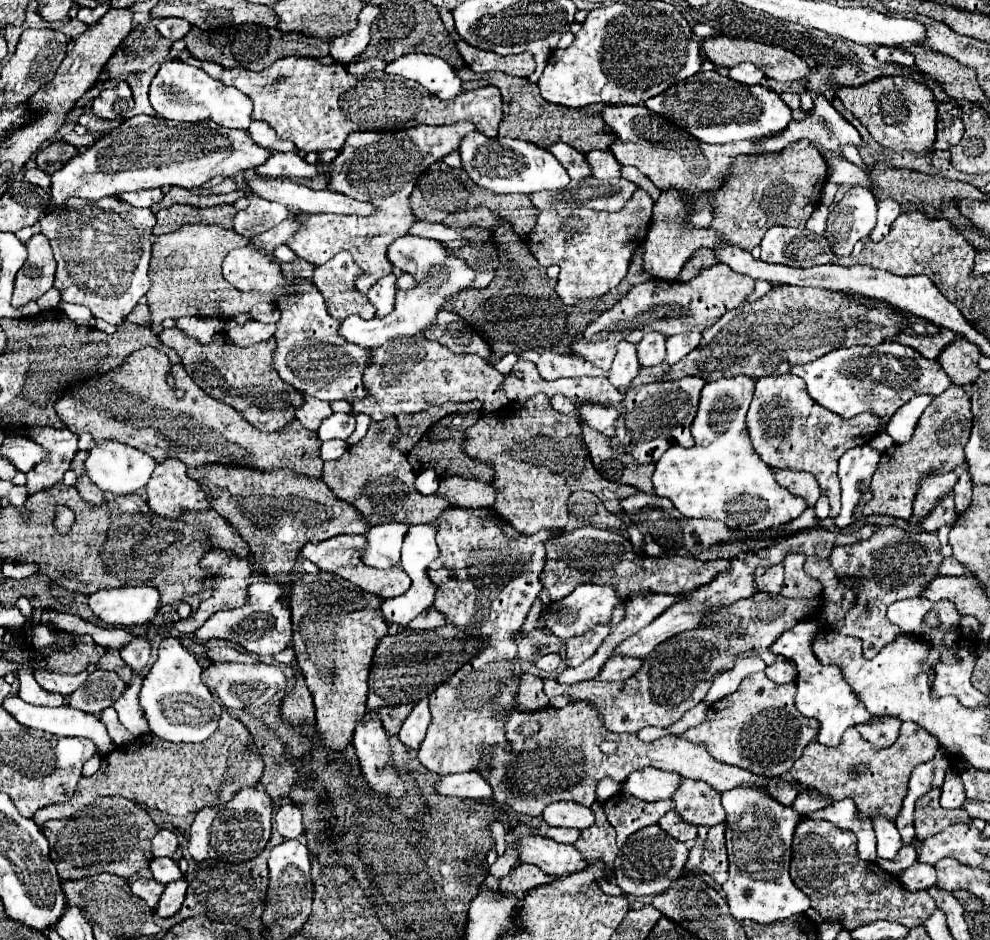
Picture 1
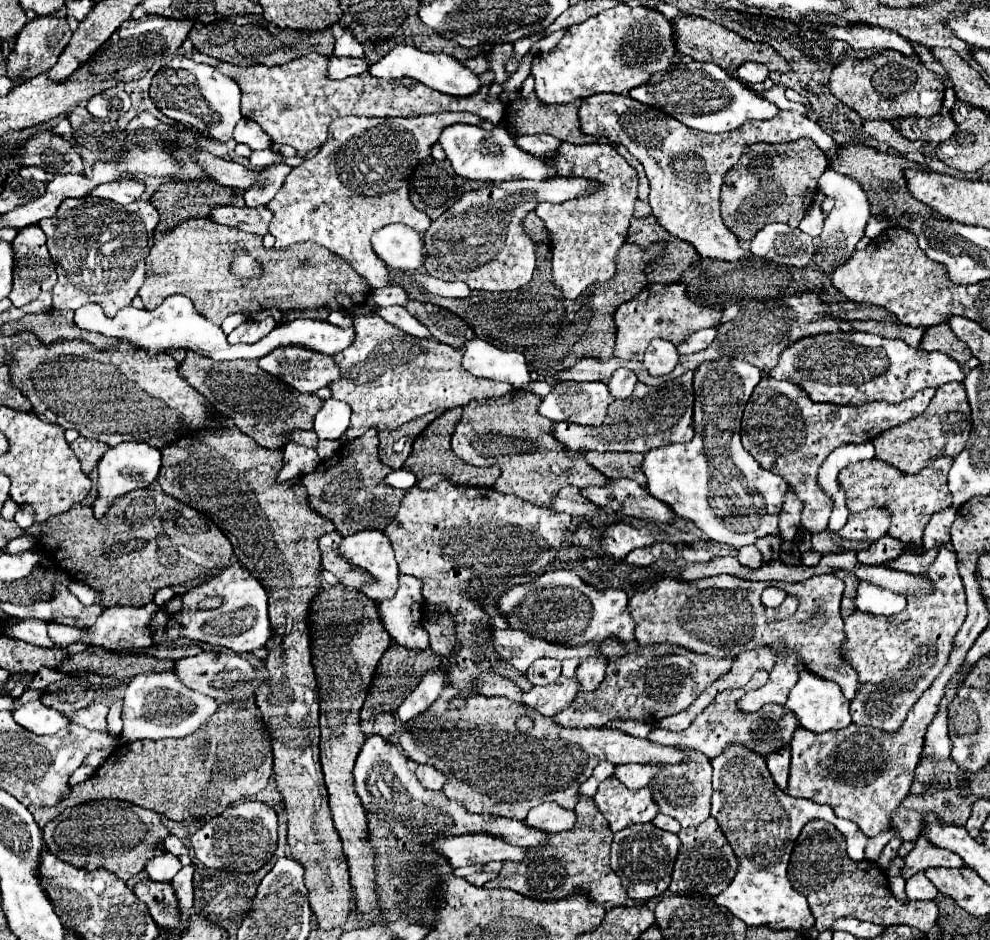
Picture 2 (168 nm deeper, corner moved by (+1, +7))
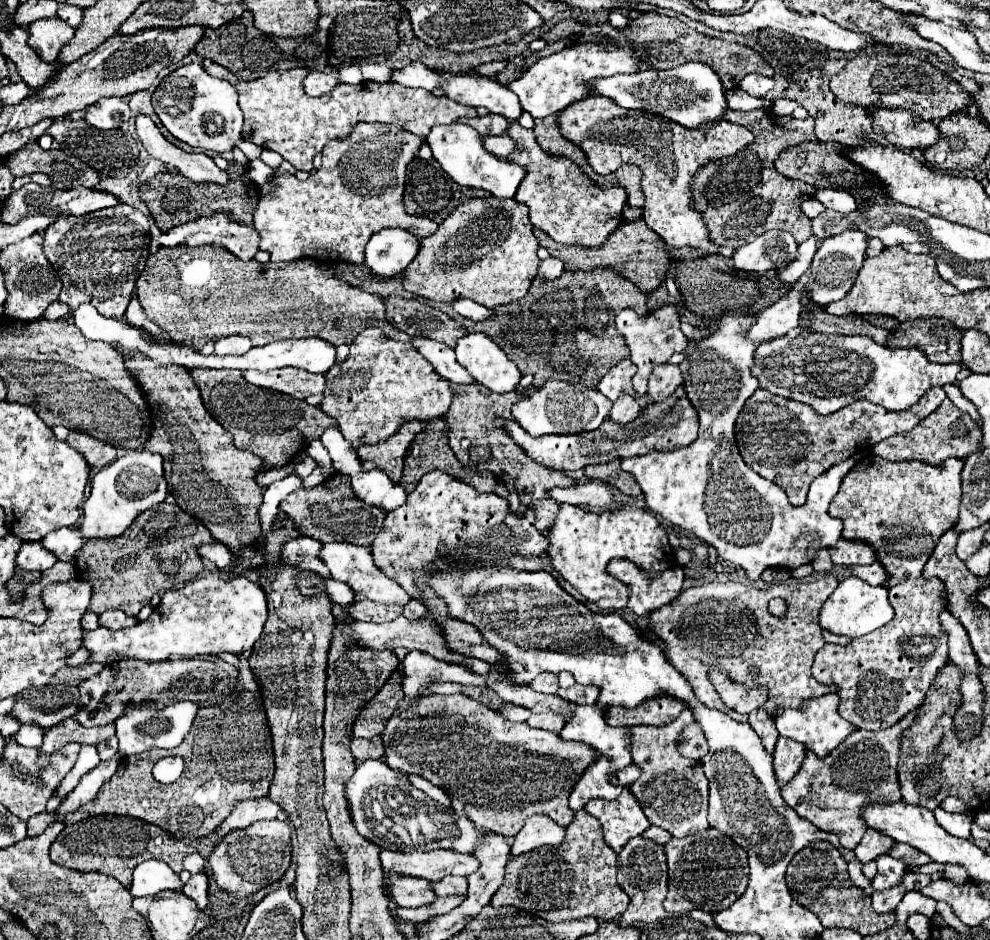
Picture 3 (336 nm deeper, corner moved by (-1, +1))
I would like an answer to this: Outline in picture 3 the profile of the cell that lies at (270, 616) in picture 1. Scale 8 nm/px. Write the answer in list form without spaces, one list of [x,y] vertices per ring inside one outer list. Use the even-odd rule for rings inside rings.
[[[219,541],[201,545],[199,555],[213,559],[219,567],[219,575],[203,575],[183,589],[171,589],[161,593],[161,603],[153,609],[149,619],[123,631],[111,631],[99,627],[95,631],[83,631],[83,647],[93,653],[95,663],[107,661],[107,655],[121,653],[131,659],[165,661],[169,655],[217,655],[217,653],[245,653],[251,651],[255,641],[263,633],[267,619],[265,591],[249,581],[243,573],[235,571],[233,553]]]

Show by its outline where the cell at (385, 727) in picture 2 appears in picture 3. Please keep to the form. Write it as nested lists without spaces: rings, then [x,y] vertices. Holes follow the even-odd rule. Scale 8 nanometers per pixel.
[[[375,735],[371,739],[353,739],[351,751],[353,751],[357,765],[367,759],[381,759],[383,757],[383,739],[379,735]]]

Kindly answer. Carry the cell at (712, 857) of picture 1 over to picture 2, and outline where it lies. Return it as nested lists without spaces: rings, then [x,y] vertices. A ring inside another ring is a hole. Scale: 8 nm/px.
[[[709,817],[705,823],[701,823],[697,827],[681,829],[677,833],[677,837],[681,839],[681,849],[675,859],[675,869],[673,869],[669,891],[673,895],[701,893],[701,895],[715,897],[723,889],[727,889],[727,885],[733,881],[733,877],[739,869],[739,859],[735,857],[729,841],[721,833],[717,821],[713,817]]]

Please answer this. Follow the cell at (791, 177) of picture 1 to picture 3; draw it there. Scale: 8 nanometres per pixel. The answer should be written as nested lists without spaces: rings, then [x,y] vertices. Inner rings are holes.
[[[771,109],[759,111],[727,111],[727,121],[745,125],[753,131],[755,141],[747,149],[707,163],[703,171],[695,175],[693,183],[693,201],[695,207],[703,213],[709,235],[717,245],[739,249],[743,243],[763,235],[769,229],[789,231],[797,243],[803,243],[811,235],[811,221],[801,211],[803,197],[813,197],[815,187],[787,179],[775,171],[775,159],[783,147],[793,147],[805,141],[815,141],[813,119],[799,121],[795,117],[779,117]]]

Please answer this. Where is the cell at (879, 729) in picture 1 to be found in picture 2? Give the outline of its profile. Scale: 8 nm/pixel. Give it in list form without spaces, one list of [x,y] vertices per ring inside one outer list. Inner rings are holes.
[[[939,549],[937,559],[921,573],[931,581],[931,591],[923,597],[909,595],[907,607],[893,617],[873,617],[851,613],[845,619],[845,641],[841,647],[845,663],[859,675],[859,691],[851,699],[851,717],[857,725],[897,731],[913,703],[931,687],[945,667],[953,637],[967,617],[963,581],[957,571],[955,553]]]

